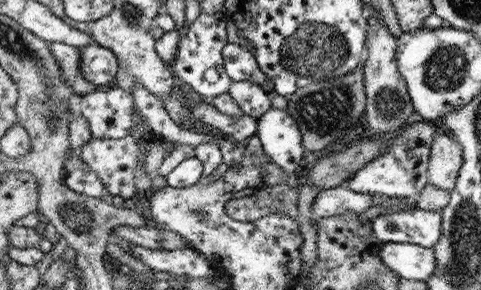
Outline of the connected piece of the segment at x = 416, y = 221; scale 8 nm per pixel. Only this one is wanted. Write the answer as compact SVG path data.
M412 210L378 216L371 222L373 235L383 243L418 244L432 248L441 238L441 211Z

